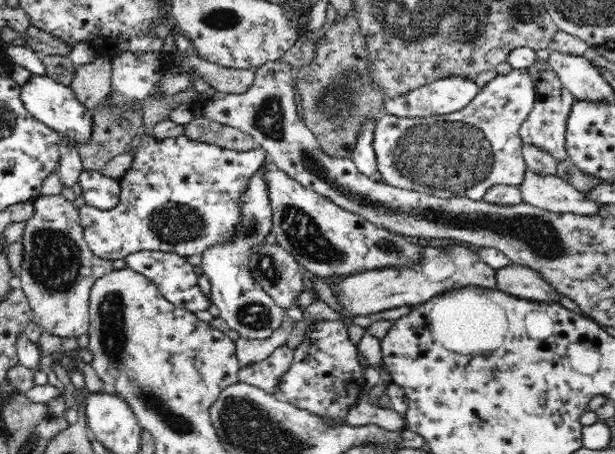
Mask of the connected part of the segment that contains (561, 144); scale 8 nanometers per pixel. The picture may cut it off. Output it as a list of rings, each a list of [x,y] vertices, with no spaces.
[[[542,66],[539,72],[539,76],[534,78],[534,108],[521,126],[521,139],[524,144],[535,146],[537,149],[551,154],[558,162],[569,161],[565,133],[568,129],[569,114],[572,113],[572,108],[576,104],[576,98],[562,86],[561,79],[557,77],[554,70]]]

